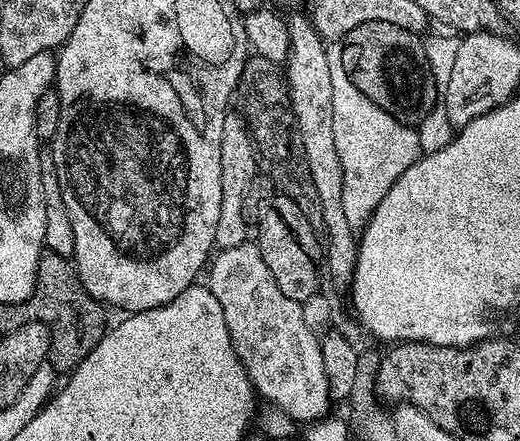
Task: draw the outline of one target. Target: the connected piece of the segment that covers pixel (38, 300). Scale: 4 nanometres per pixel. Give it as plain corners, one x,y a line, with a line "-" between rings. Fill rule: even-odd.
49,251
43,252
36,271
34,293
26,302
31,314
36,313
38,317
43,317
43,320
50,321
52,357
48,363
62,375
69,374
89,355
92,347
100,343
108,328
107,310
102,302
88,295
84,283
80,283
78,268
69,257
61,257

